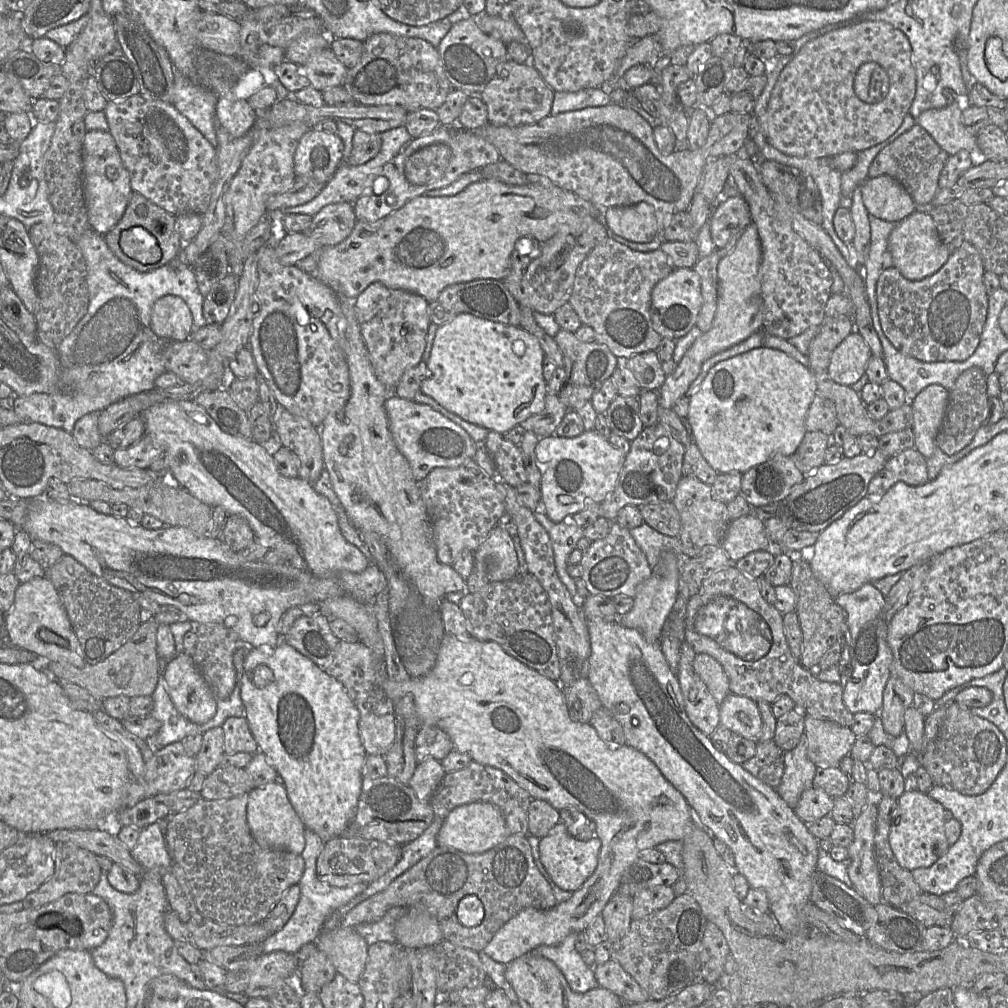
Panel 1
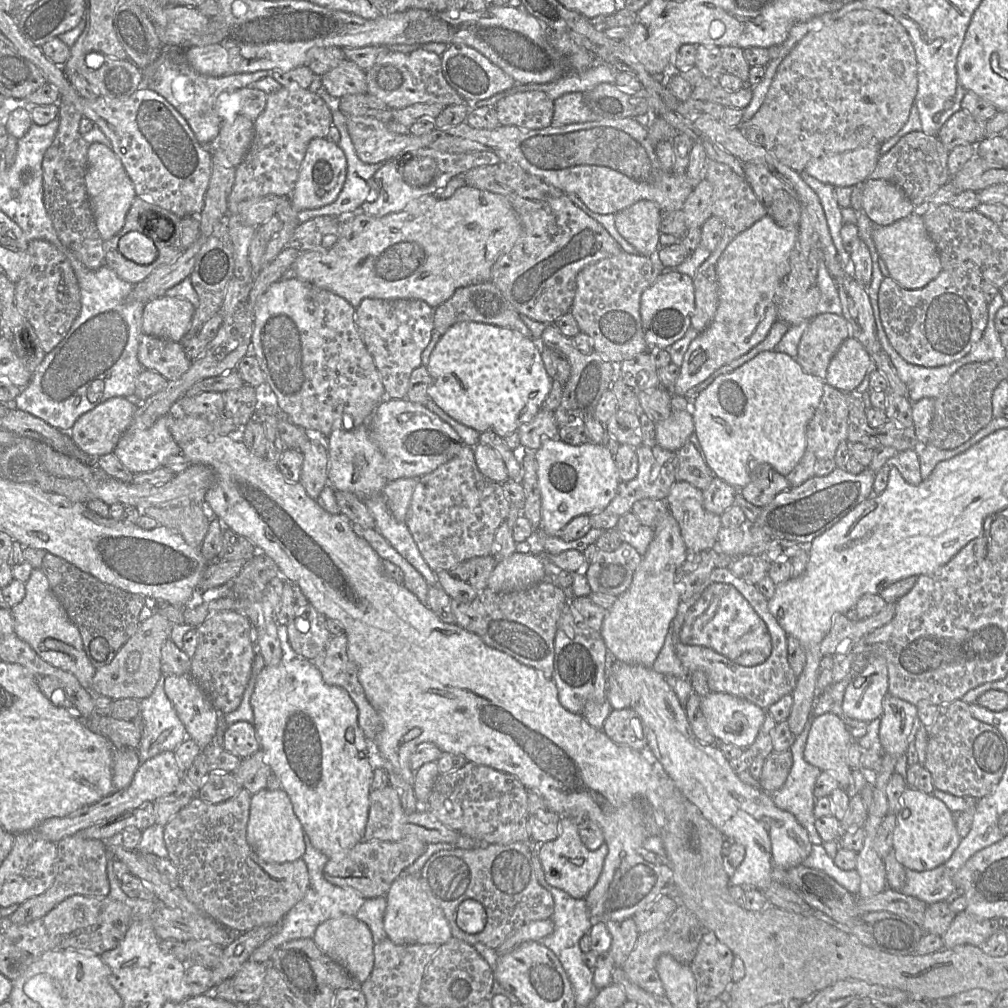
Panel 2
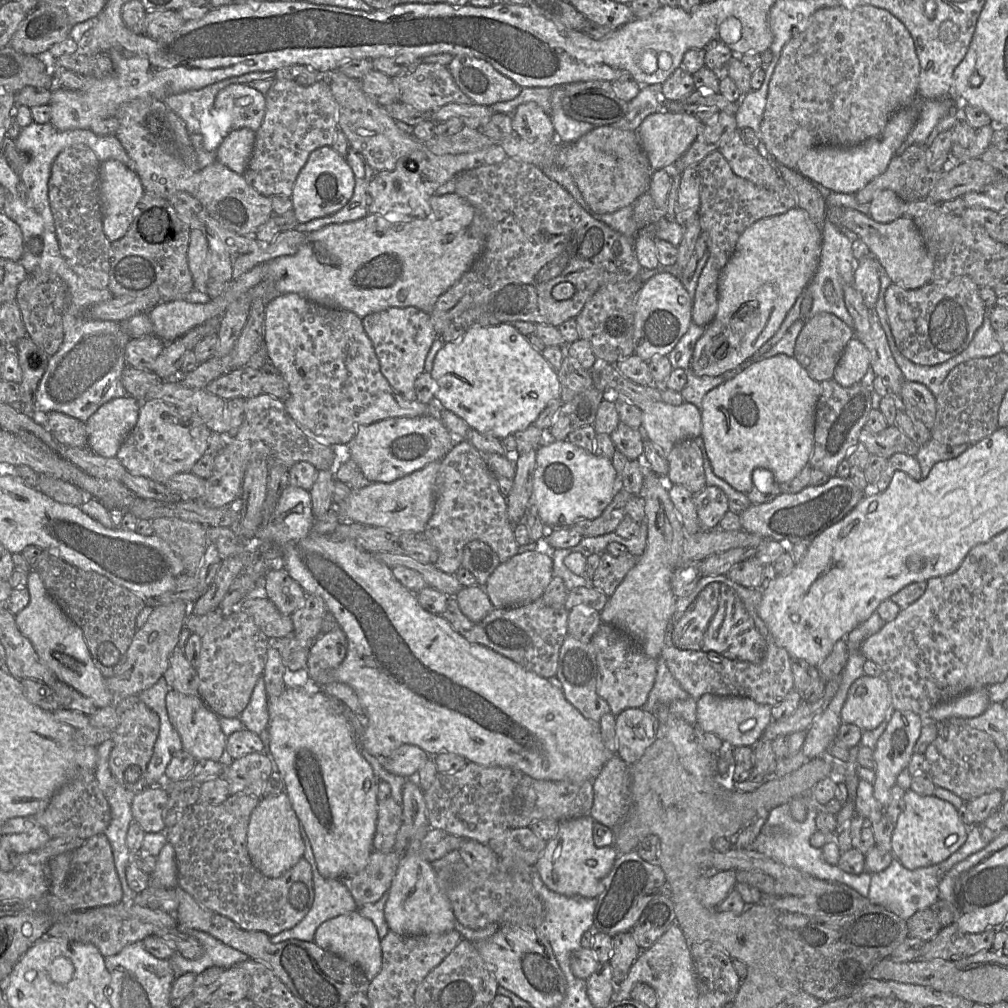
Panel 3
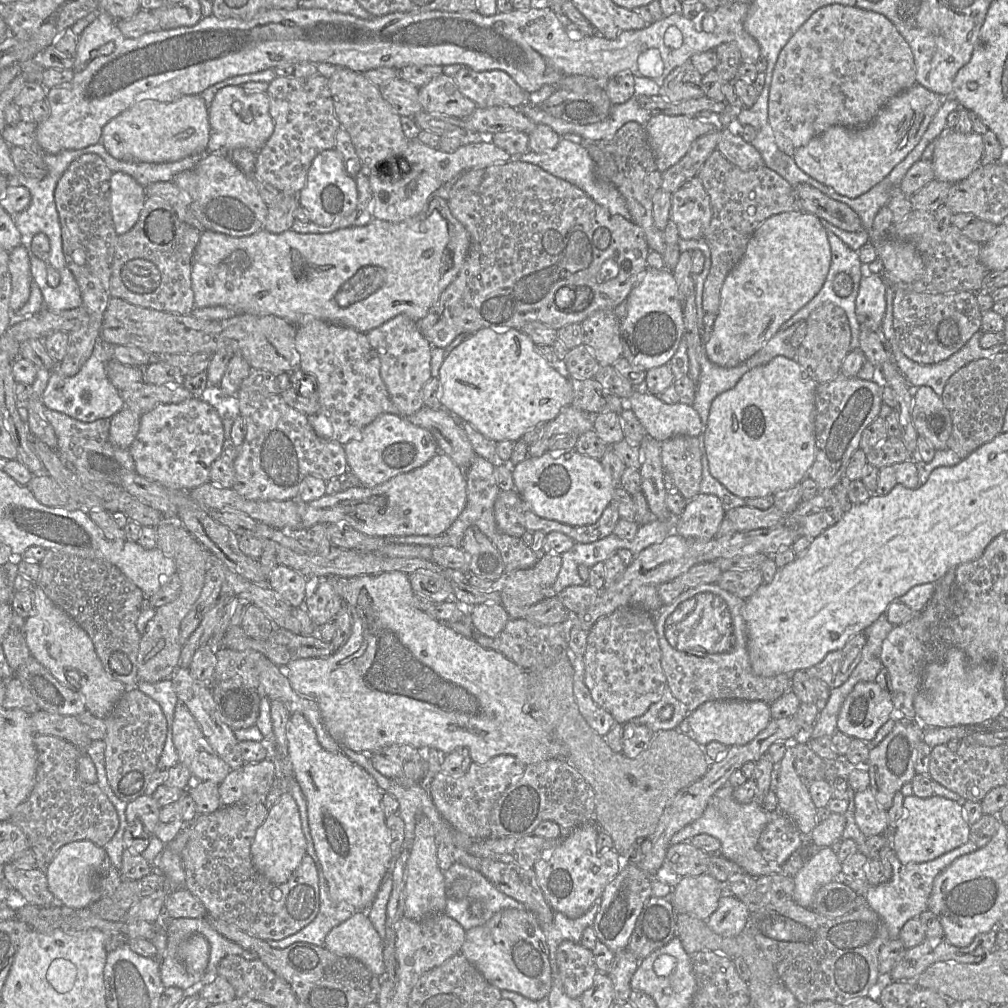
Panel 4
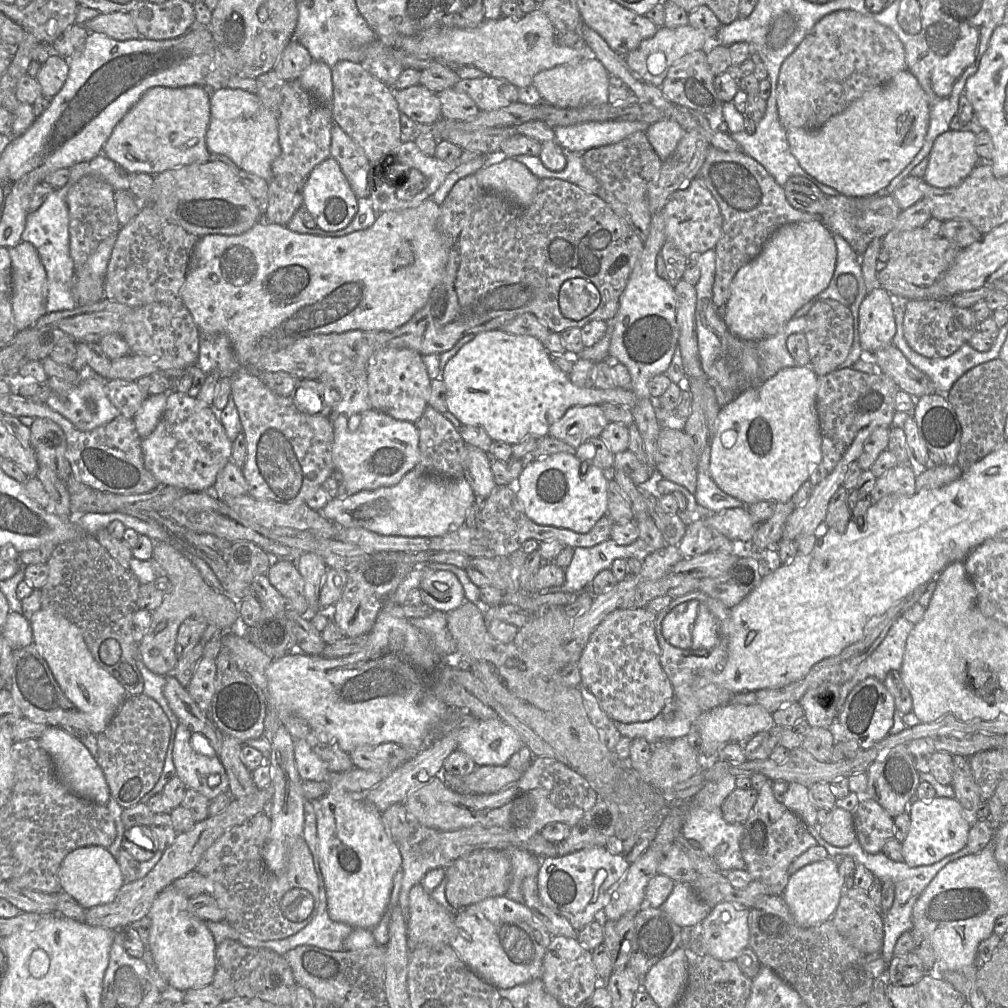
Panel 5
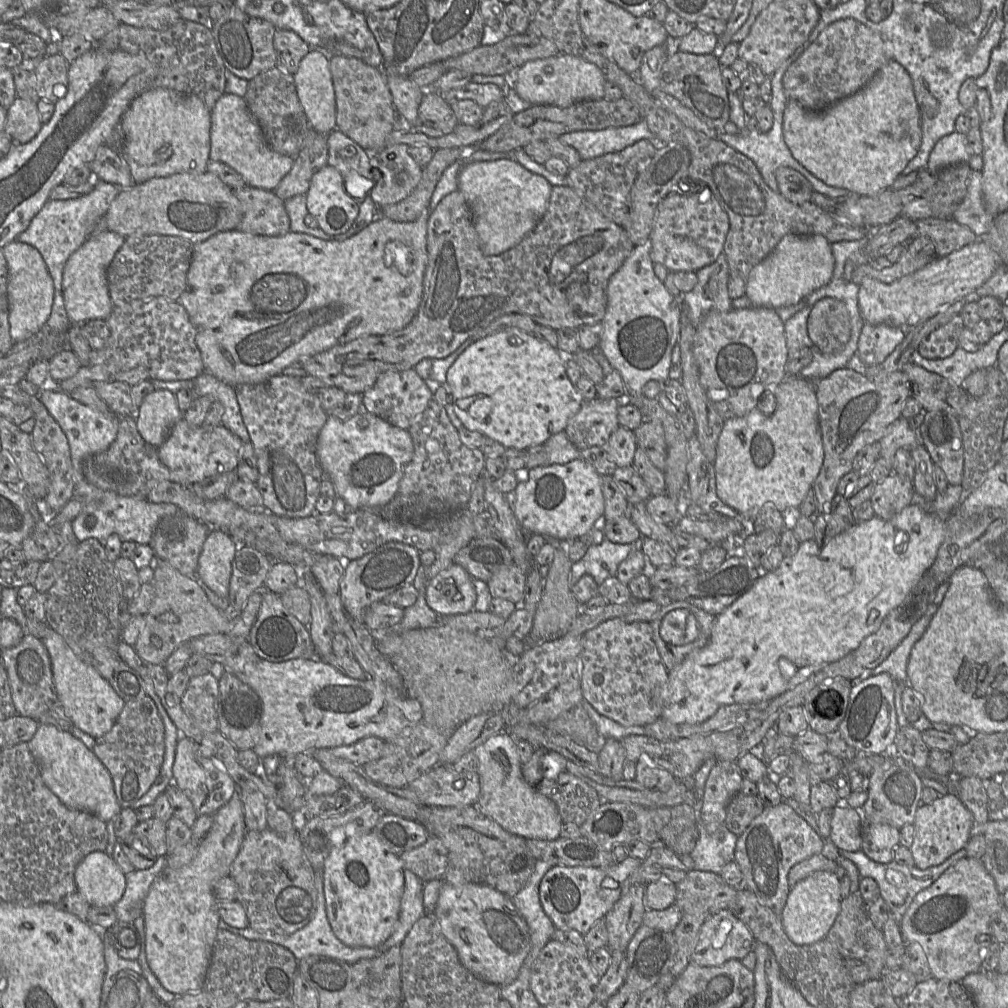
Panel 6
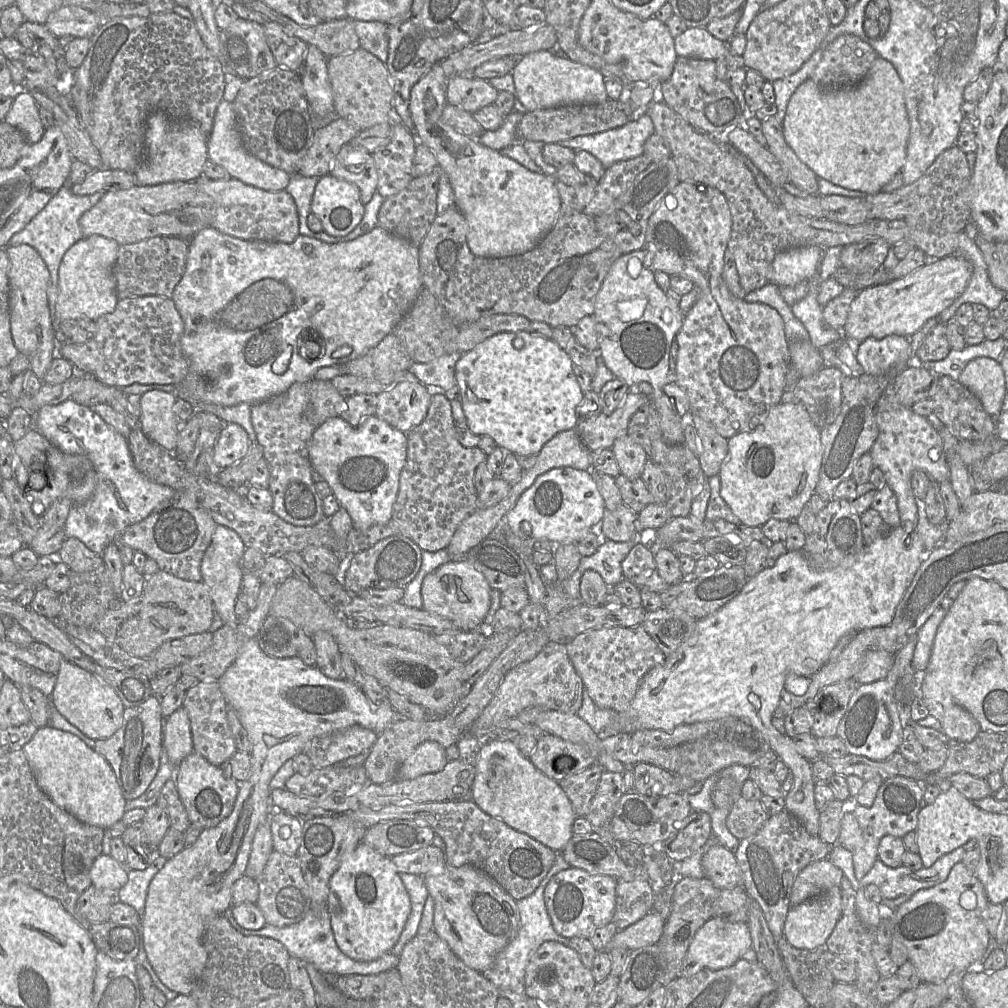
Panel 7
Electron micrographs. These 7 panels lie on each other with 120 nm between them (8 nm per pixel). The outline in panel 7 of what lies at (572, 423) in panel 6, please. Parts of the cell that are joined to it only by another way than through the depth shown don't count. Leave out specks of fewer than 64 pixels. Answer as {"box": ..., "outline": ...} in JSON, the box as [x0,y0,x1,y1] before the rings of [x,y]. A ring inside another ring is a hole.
{"box":[575,392,651,452],"outline":[[[628,392],[619,407],[610,415],[600,413],[586,419],[579,419],[575,430],[587,448],[594,452],[611,449],[615,440],[626,434],[632,415],[651,397]]]}

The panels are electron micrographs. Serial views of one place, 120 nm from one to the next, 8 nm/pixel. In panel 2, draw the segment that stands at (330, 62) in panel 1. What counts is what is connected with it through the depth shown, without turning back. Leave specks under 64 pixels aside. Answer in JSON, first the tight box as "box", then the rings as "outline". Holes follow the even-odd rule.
{"box":[321,59,367,99],"outline":[[[347,59],[322,75],[321,82],[327,93],[336,99],[349,94],[367,93],[365,70]]]}

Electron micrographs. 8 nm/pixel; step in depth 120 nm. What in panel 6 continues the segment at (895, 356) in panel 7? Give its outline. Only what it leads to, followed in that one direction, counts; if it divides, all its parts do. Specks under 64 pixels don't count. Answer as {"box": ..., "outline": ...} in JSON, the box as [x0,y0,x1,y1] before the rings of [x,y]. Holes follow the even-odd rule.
{"box":[857,322,905,367],"outline":[[[865,322],[858,341],[857,354],[867,367],[880,364],[903,342],[905,336],[902,328]]]}

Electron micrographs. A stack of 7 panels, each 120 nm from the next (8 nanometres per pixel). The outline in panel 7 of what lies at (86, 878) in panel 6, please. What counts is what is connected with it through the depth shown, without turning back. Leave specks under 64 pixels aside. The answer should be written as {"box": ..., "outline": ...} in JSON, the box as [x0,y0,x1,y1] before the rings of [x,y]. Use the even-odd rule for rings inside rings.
{"box":[90,854,128,892],"outline":[[[101,854],[95,859],[90,869],[92,885],[117,892],[127,883],[128,870],[111,855]]]}

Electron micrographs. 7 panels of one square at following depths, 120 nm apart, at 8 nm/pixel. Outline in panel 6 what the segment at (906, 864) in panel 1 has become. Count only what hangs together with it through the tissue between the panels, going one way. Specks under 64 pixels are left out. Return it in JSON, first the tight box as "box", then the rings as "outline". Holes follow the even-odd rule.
{"box":[910,791,973,869],"outline":[[[953,791],[939,795],[930,804],[920,805],[914,818],[914,839],[910,847],[915,867],[927,869],[944,862],[951,855],[965,848],[970,839],[973,815]]]}

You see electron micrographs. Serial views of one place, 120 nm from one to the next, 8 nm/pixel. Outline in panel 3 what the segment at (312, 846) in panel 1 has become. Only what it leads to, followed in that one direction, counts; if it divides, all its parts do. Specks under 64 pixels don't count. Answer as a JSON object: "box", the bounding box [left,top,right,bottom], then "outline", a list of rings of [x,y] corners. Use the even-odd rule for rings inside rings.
{"box":[270,824,358,944],"outline":[[[300,824],[302,839],[305,843],[303,858],[312,868],[314,901],[307,915],[293,928],[270,936],[272,944],[278,944],[290,939],[305,942],[314,941],[317,928],[330,919],[343,914],[358,911],[358,906],[350,891],[337,879],[326,879],[318,871],[309,838]]]}

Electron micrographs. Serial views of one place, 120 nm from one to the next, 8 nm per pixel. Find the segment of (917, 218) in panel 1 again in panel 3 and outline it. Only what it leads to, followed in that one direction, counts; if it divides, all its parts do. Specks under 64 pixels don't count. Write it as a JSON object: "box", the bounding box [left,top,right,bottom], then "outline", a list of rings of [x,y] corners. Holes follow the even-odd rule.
{"box":[841,209,934,289],"outline":[[[841,209],[841,223],[866,243],[893,284],[904,289],[918,289],[931,282],[934,264],[912,218],[902,216],[890,223],[880,223],[855,209]]]}

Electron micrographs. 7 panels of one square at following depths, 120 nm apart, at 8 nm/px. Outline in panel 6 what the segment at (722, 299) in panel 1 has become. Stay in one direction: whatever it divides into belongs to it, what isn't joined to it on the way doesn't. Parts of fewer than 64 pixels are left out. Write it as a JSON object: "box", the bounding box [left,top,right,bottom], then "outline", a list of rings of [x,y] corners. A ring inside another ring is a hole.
{"box":[745,235,835,308],"outline":[[[785,235],[772,252],[749,273],[745,296],[754,307],[778,308],[797,304],[813,291],[828,284],[835,259],[831,243],[822,235]]]}

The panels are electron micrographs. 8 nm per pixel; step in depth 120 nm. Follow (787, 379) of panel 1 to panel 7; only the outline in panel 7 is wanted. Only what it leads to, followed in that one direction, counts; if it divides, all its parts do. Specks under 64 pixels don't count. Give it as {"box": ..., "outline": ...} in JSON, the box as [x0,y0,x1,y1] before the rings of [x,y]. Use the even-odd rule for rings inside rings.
{"box":[718,403,823,527],"outline":[[[779,403],[763,423],[728,439],[728,453],[718,474],[720,495],[744,525],[761,527],[770,519],[795,520],[799,516],[819,481],[823,455],[820,432],[803,404]]]}

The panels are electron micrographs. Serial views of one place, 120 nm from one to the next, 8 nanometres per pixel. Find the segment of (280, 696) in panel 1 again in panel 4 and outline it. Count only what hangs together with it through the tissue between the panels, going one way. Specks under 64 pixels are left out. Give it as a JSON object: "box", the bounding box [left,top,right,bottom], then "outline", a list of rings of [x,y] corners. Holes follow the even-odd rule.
{"box":[287,713,391,912],"outline":[[[300,713],[291,714],[287,725],[287,757],[292,765],[294,779],[307,801],[310,833],[329,895],[338,907],[354,912],[366,912],[380,889],[391,860],[390,837],[385,824],[382,805],[383,791],[375,779],[342,751],[332,753],[318,742],[314,728]]]}

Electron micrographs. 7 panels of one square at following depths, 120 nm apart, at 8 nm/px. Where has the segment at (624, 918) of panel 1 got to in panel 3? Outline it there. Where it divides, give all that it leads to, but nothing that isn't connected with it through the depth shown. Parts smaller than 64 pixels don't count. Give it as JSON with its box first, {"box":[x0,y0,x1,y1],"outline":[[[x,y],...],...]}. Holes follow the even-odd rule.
{"box":[609,931,642,984],"outline":[[[631,931],[612,937],[612,953],[609,963],[612,968],[613,984],[624,981],[633,963],[642,950],[635,942]]]}

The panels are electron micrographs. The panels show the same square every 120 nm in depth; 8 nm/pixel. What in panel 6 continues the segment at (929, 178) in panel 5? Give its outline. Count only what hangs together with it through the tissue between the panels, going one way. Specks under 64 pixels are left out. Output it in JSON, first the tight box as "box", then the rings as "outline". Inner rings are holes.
{"box":[925,131,971,173],"outline":[[[956,131],[943,136],[933,147],[925,169],[937,173],[948,166],[967,163],[971,154],[967,150],[966,134]]]}

